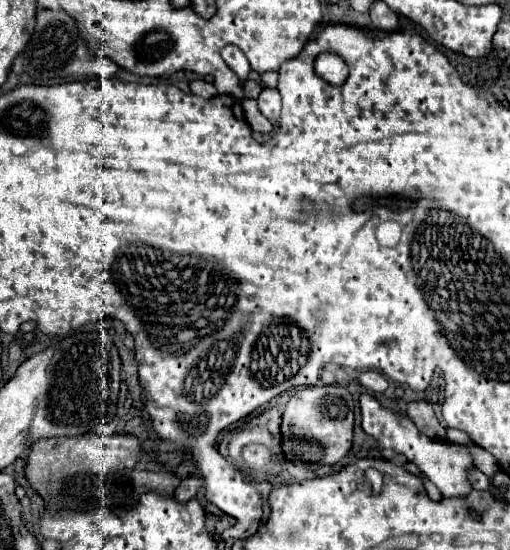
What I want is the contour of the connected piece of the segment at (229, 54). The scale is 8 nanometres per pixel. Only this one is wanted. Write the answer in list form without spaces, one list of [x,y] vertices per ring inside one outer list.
[[[227,45],[223,51],[221,51],[225,63],[241,77],[241,79],[247,79],[251,67],[249,67],[249,61],[247,57],[243,55],[243,51],[239,51],[235,45]]]

